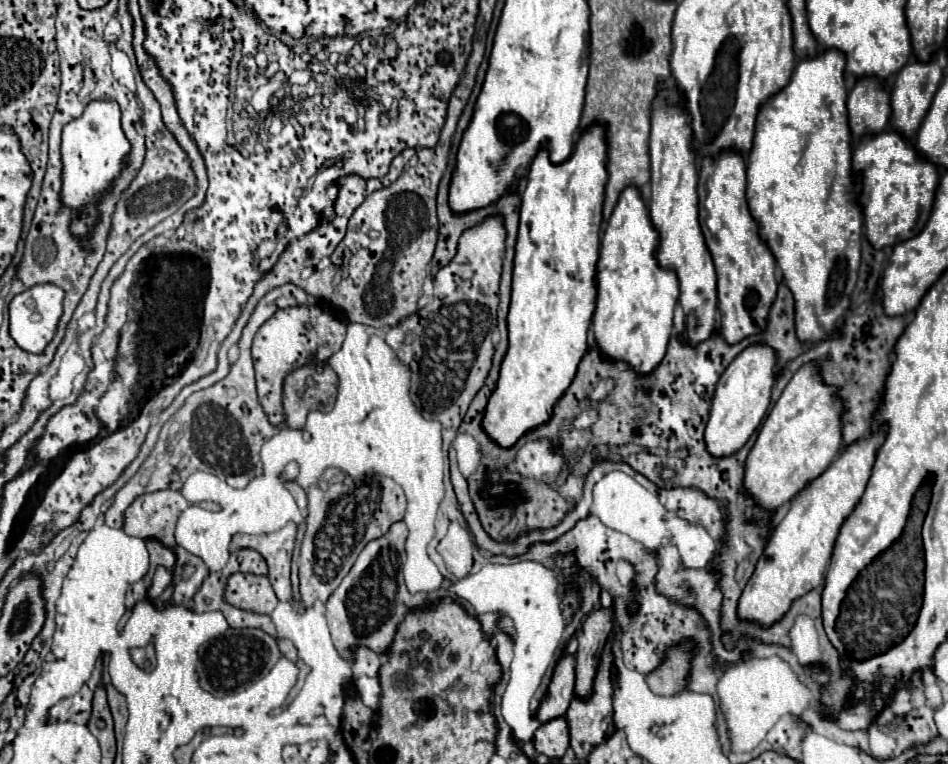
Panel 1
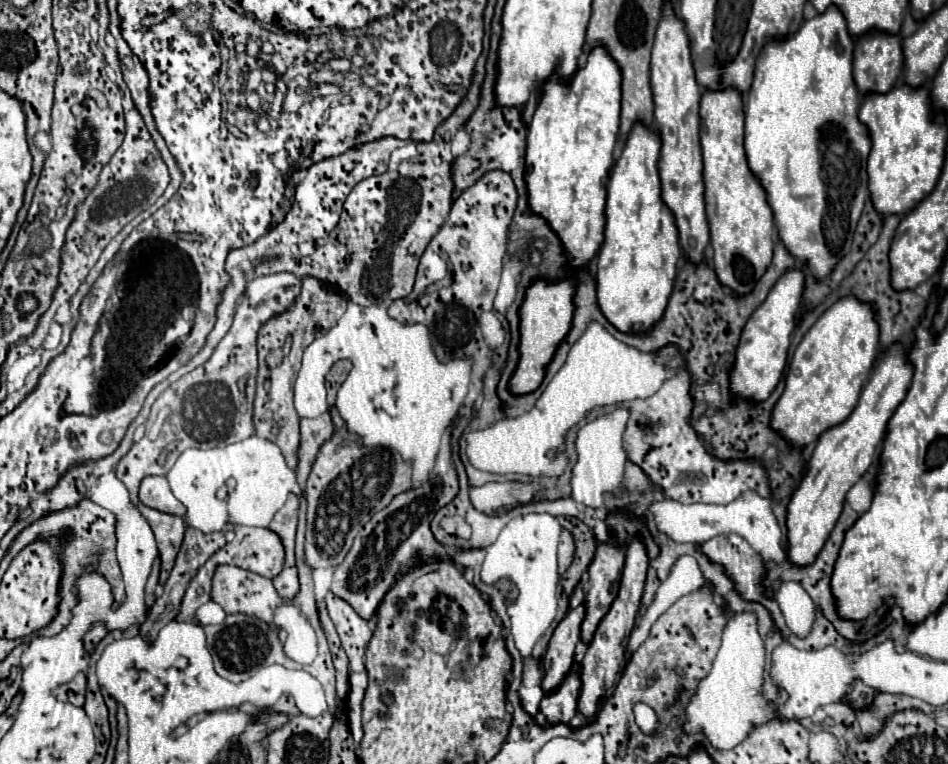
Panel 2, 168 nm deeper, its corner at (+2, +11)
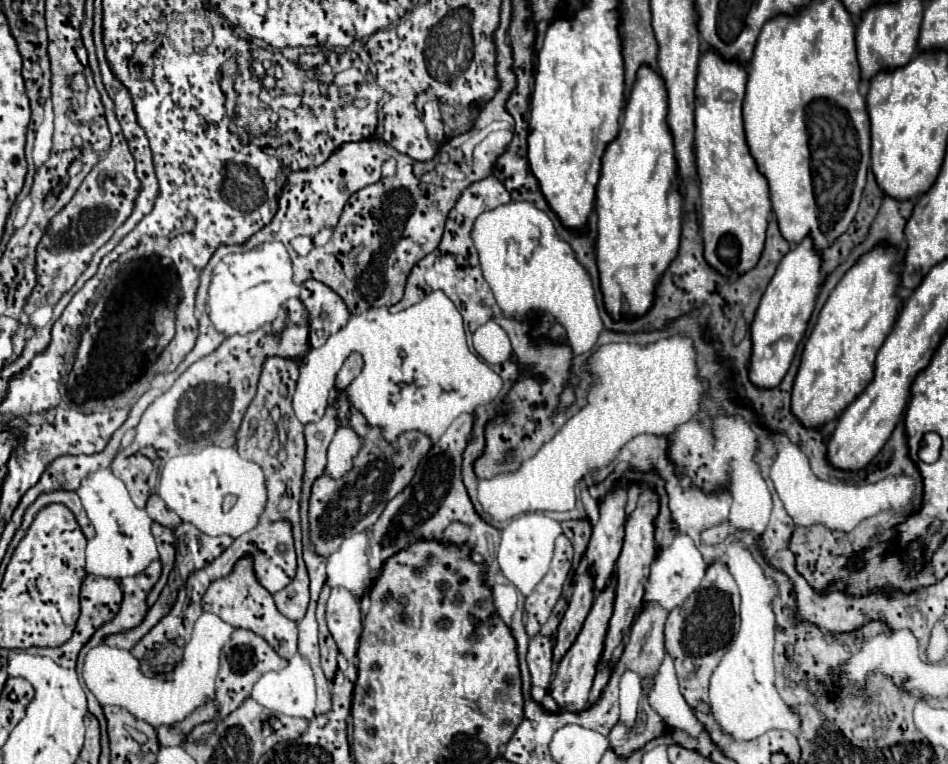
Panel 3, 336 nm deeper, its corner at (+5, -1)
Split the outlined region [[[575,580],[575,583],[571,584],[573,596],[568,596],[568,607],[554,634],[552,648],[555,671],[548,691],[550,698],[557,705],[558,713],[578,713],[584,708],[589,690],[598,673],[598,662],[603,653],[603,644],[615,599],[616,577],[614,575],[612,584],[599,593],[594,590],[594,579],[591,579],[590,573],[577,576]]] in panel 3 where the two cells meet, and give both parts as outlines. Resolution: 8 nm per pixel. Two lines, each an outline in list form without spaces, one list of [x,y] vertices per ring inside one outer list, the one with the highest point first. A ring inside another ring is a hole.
[[[590,573],[575,577],[573,587],[573,596],[568,596],[568,607],[564,612],[563,619],[557,627],[554,634],[554,643],[552,648],[553,663],[559,663],[567,650],[575,642],[585,619],[591,612],[596,597],[594,590],[594,579],[591,579]]]
[[[613,575],[612,584],[603,592],[596,593],[596,597],[591,608],[591,612],[583,623],[583,628],[579,632],[571,648],[562,660],[555,664],[554,677],[548,688],[550,698],[557,705],[558,713],[570,712],[578,713],[584,708],[593,684],[595,675],[598,673],[598,662],[603,653],[605,635],[607,635],[609,619],[613,612],[613,601],[615,599],[616,577]]]

